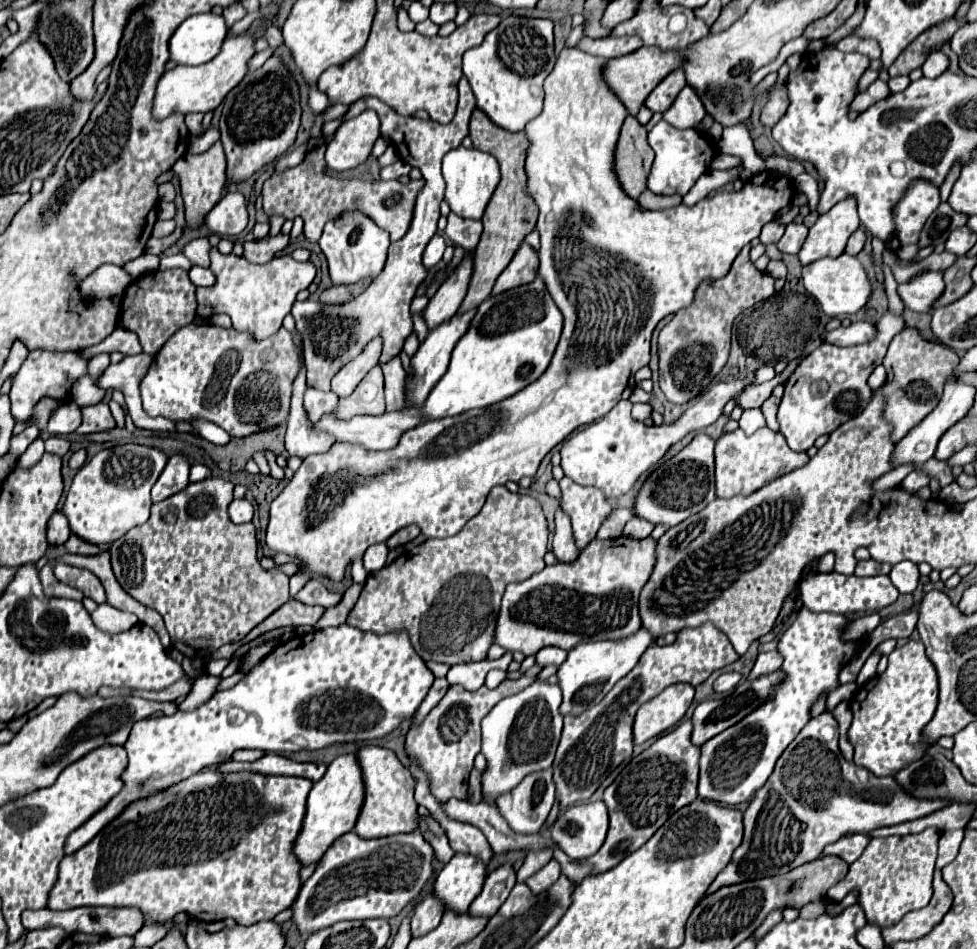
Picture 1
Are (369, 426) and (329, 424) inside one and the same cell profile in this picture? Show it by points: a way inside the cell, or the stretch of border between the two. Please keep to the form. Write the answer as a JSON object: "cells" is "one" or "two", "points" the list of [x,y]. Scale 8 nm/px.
{"cells":"one","points":[[349,428]]}

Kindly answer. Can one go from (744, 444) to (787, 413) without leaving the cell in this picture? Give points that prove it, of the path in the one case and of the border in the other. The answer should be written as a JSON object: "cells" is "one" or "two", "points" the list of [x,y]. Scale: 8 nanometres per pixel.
{"cells":"two","points":[[779,432],[782,433],[782,435],[785,437],[786,443],[788,443],[788,445],[794,451],[806,452]]}

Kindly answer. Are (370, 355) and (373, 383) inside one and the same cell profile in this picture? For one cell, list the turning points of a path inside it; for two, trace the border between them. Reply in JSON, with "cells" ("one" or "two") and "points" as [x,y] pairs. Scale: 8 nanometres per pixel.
{"cells":"two","points":[[339,399],[349,397],[358,386],[358,383],[366,376],[366,373],[372,367],[380,364]]}

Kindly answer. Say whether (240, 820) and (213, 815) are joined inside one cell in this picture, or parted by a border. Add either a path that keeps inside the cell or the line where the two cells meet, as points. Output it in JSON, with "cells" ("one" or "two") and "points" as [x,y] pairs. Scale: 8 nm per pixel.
{"cells":"one","points":[[226,820]]}

